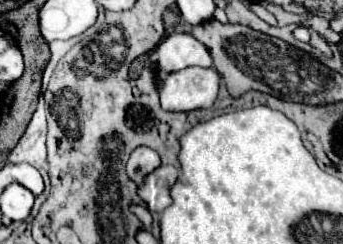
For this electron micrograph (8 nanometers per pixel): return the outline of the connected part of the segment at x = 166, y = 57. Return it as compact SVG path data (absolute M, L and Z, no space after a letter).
M173 31L169 37L165 37L157 49L157 65L161 71L165 73L175 73L179 69L187 69L187 67L213 67L211 55L205 49L205 45L201 41L197 41L193 35L189 33L177 33Z

